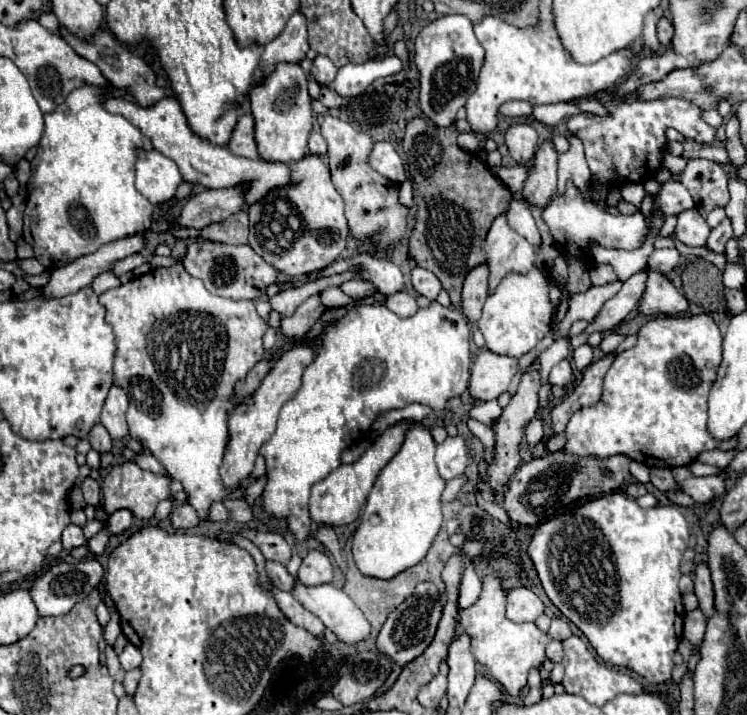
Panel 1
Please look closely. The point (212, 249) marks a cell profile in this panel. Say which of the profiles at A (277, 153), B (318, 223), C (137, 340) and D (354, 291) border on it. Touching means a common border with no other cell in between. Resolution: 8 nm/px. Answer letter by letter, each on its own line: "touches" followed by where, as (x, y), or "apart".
A: apart
B: touches (262, 258)
C: touches (207, 287)
D: apart

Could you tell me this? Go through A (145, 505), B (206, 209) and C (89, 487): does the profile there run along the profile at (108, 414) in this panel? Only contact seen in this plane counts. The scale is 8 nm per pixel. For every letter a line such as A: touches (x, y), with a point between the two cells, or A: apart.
A: apart
B: apart
C: apart

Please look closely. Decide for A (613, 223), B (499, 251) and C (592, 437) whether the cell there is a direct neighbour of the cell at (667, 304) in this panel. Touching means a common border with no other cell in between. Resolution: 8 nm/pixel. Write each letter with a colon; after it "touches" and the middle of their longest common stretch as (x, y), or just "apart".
A: apart
B: apart
C: touches (672, 316)

